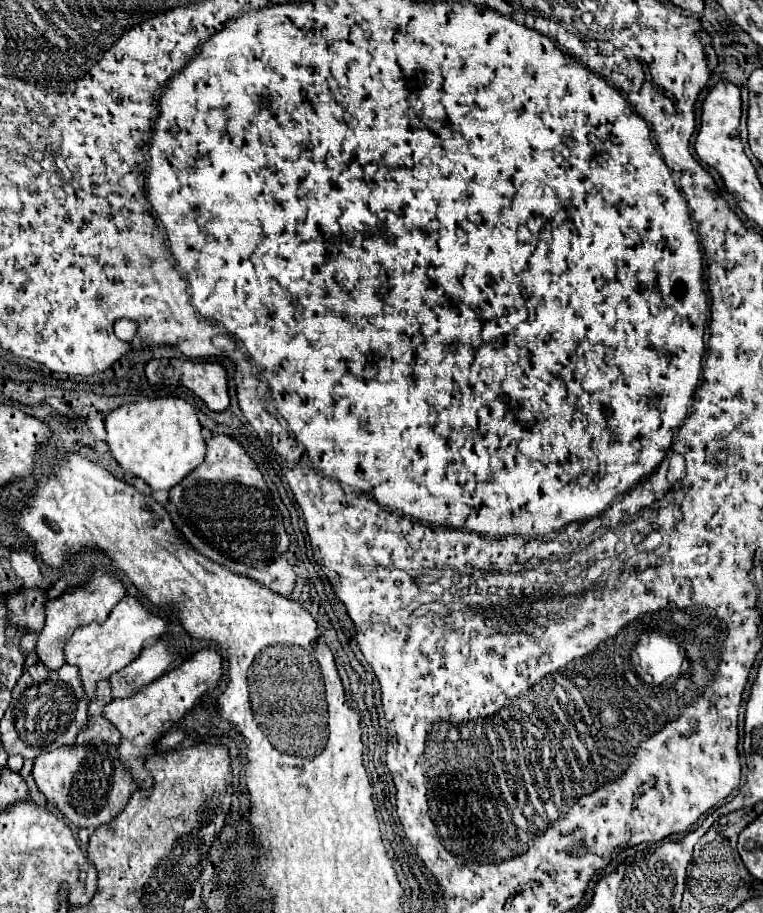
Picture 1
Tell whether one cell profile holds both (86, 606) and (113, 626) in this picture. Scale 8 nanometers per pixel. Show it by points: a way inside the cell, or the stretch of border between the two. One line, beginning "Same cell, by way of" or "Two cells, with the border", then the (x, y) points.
Two cells, with the border (65, 664), (63, 648), (67, 640), (77, 631), (77, 628), (87, 626), (87, 624), (102, 624), (105, 622), (115, 604), (126, 595)

